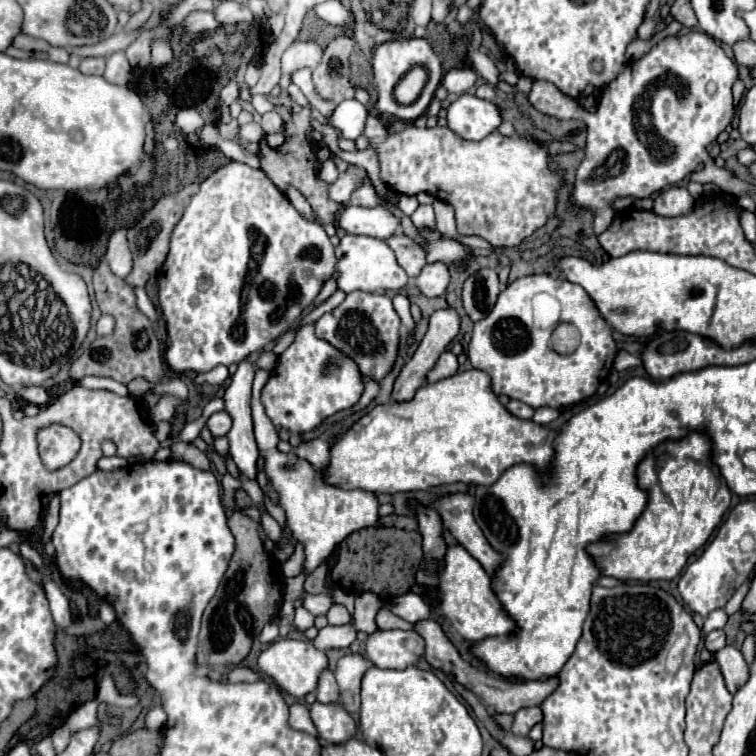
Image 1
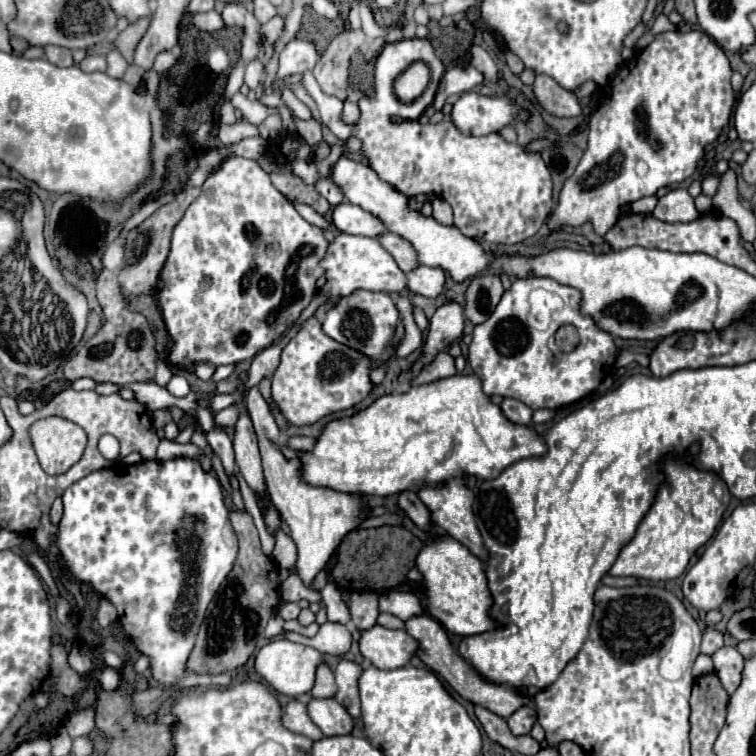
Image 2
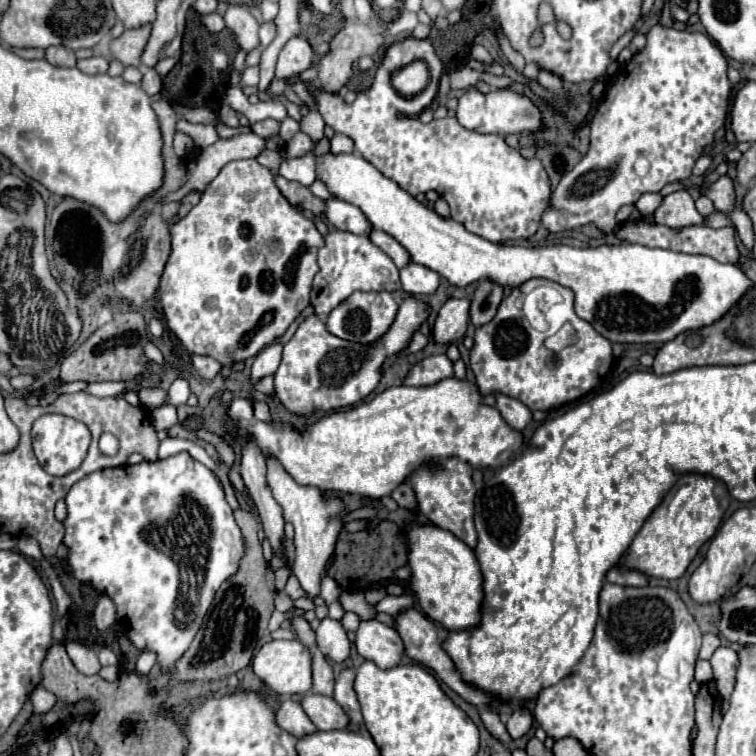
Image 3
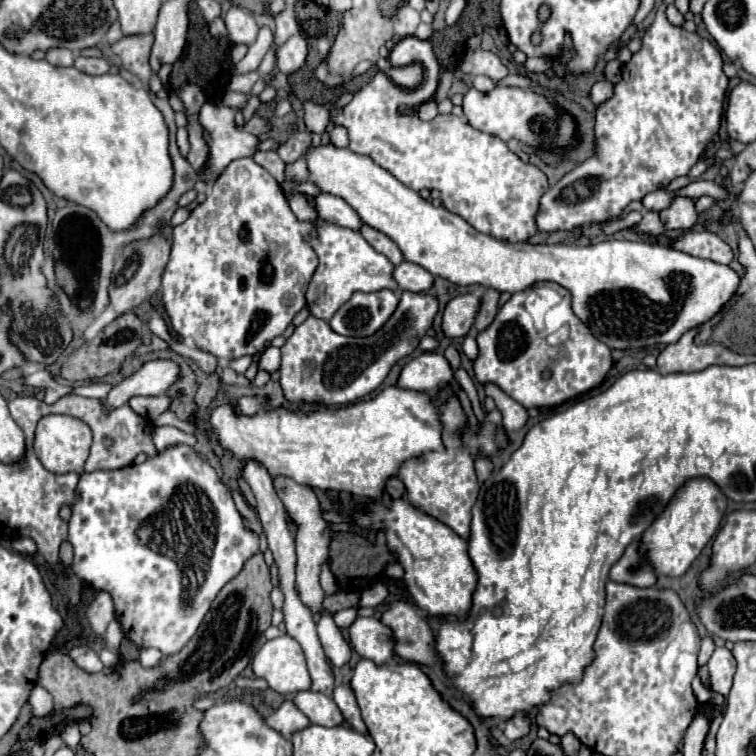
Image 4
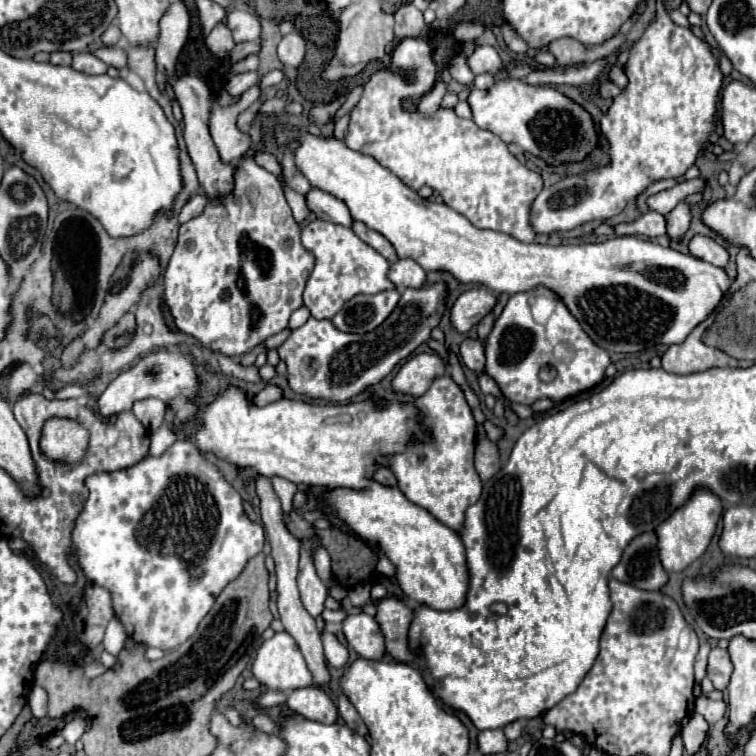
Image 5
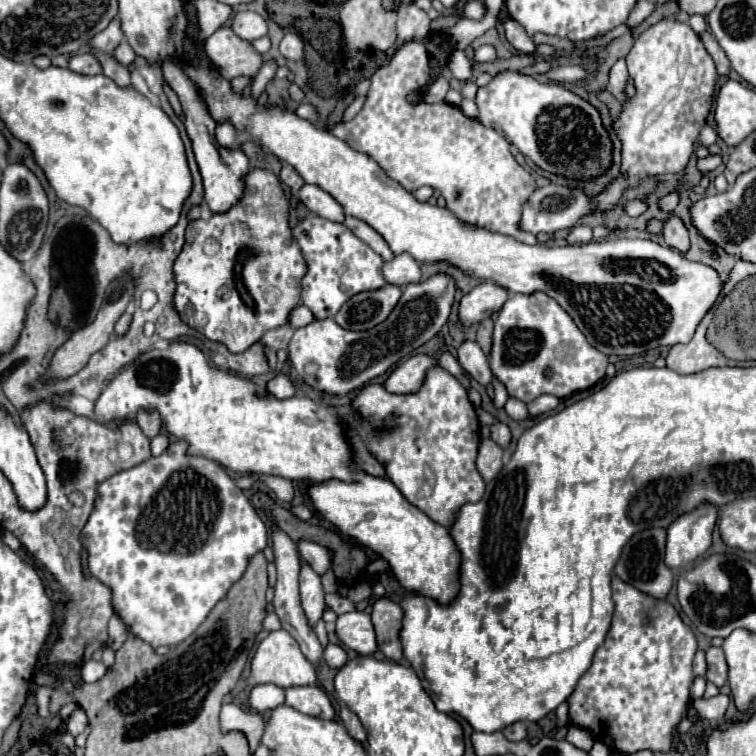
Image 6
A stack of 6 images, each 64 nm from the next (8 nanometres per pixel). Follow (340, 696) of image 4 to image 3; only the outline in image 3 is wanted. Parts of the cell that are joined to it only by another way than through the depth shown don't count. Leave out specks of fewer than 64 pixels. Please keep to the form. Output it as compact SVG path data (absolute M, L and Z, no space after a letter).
M342 670L338 680L336 680L334 700L344 708L344 712L350 718L350 724L360 726L362 724L362 714L360 714L360 704L358 704L358 698L356 698L356 692L354 692L352 684L354 684L354 672L352 670Z

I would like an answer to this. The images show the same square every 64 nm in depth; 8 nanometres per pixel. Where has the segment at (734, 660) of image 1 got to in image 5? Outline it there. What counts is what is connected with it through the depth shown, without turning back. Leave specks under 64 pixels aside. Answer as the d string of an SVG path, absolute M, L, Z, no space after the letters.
M712 648L708 656L708 678L712 680L716 690L724 690L730 682L732 674L732 662L726 650L722 648Z

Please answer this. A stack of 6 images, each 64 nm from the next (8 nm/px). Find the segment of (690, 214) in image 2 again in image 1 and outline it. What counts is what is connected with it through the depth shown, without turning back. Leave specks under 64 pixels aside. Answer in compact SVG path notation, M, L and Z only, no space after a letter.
M674 186L654 198L654 214L658 216L676 218L690 214L690 210L694 210L694 198L686 188Z

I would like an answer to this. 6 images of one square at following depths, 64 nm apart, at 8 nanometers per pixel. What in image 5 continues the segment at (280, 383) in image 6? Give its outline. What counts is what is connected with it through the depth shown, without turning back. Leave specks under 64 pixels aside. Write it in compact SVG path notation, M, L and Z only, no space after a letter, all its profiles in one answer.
M266 384L266 388L258 394L256 402L258 402L258 404L270 404L270 402L276 402L276 400L280 400L280 398L284 398L282 388L276 386L276 384Z

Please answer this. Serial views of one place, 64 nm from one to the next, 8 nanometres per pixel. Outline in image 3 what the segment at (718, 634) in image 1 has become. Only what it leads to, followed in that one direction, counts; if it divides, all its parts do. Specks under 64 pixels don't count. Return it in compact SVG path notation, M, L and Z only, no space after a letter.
M704 634L704 638L702 638L702 648L700 648L700 660L708 660L718 646L720 646L718 634Z

